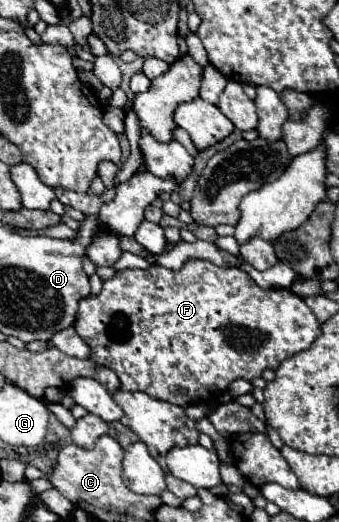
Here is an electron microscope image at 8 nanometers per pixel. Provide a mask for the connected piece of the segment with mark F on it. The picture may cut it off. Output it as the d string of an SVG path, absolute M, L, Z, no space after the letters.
M189 260L177 272L167 270L163 266L151 266L149 270L123 270L123 272L117 272L111 280L103 282L103 290L101 290L99 296L87 298L87 300L79 302L75 330L91 346L91 360L101 364L101 366L109 366L119 376L121 390L127 390L127 392L145 392L151 398L165 400L169 404L189 406L189 404L197 404L197 400L199 402L211 402L211 400L215 400L237 378L253 380L253 378L261 376L263 370L267 370L267 368L277 370L279 364L285 358L289 358L289 356L293 356L297 352L303 352L303 350L307 350L313 344L313 340L321 334L321 322L315 318L313 310L303 302L303 298L293 294L291 290L261 290L239 268L219 268L219 266L215 266L215 264L207 262L207 260Z

